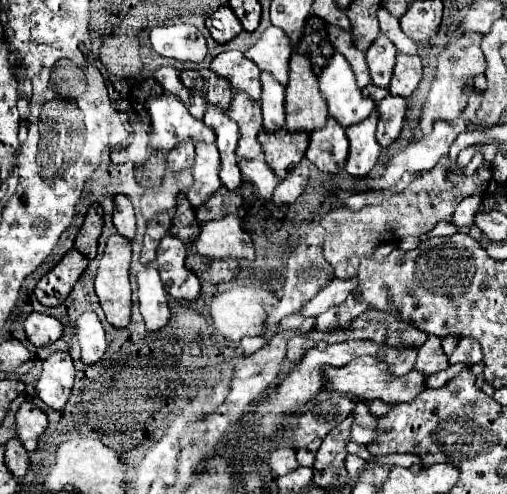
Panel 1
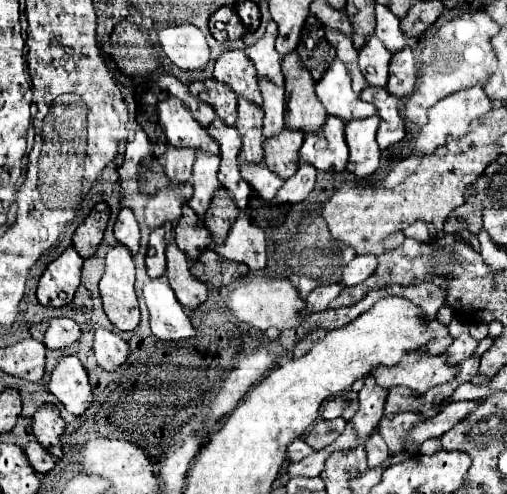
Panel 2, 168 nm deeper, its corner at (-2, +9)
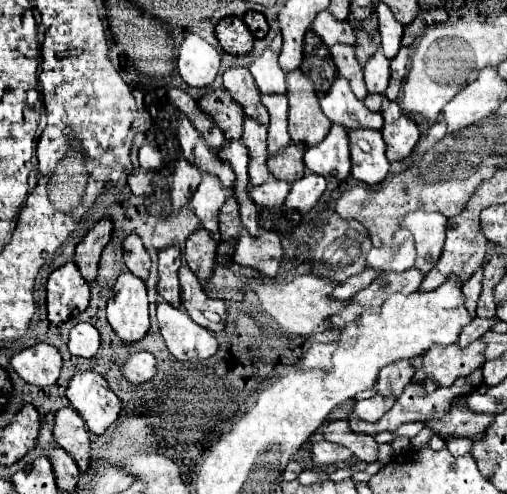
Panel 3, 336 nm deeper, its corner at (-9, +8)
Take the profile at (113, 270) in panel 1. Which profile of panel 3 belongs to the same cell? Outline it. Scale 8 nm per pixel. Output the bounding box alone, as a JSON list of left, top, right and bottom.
[106,270,150,342]

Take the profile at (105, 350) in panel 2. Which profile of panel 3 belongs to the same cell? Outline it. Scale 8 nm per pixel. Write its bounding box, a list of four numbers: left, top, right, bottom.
[120,350,156,384]

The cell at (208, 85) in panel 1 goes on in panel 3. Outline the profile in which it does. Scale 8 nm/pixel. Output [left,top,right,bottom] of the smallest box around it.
[198,88,244,140]

